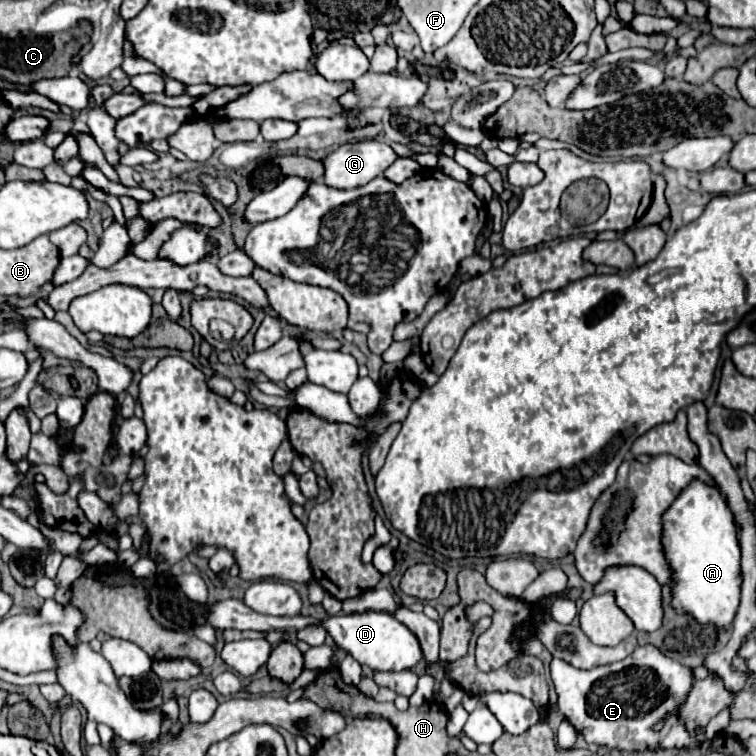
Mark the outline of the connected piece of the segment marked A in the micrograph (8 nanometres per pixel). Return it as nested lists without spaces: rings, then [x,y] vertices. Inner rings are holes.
[[[693,480],[661,516],[665,558],[669,558],[671,606],[701,626],[727,630],[741,602],[741,548],[733,512],[715,486]]]

